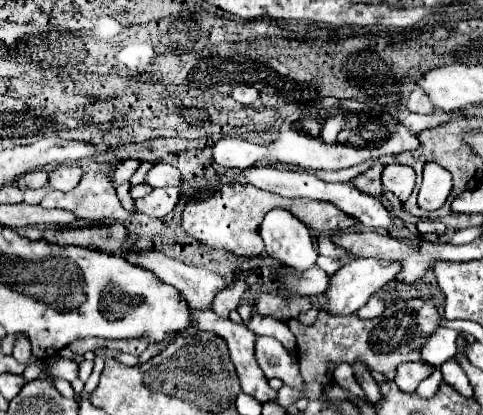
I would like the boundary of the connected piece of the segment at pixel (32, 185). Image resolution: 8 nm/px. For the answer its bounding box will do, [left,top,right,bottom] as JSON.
[18,171,48,189]

